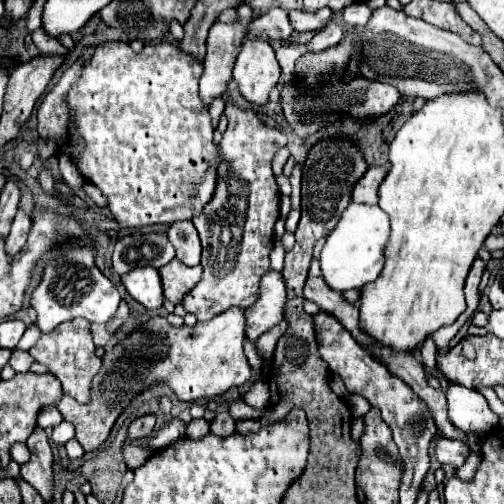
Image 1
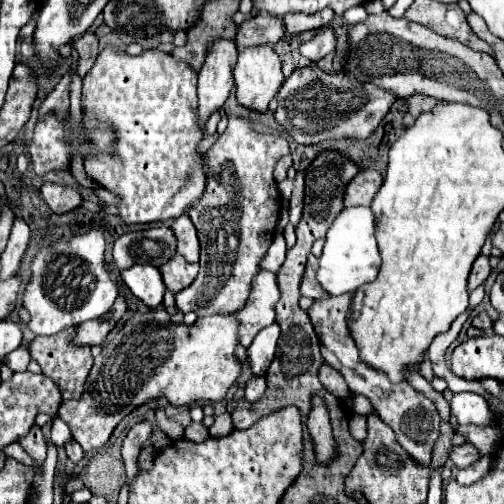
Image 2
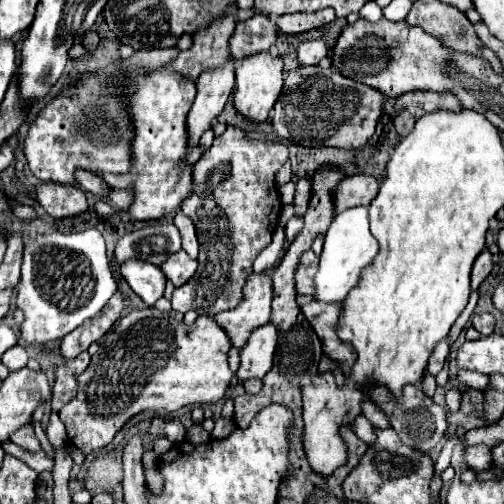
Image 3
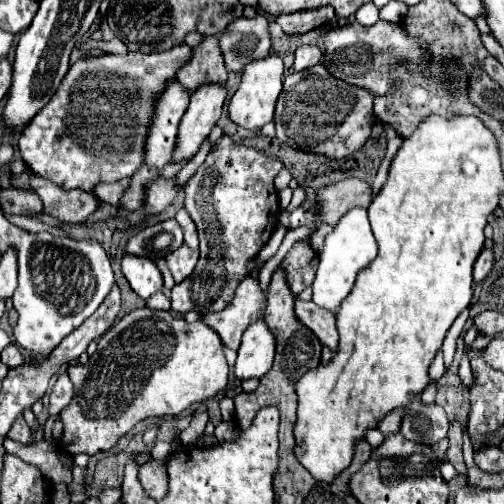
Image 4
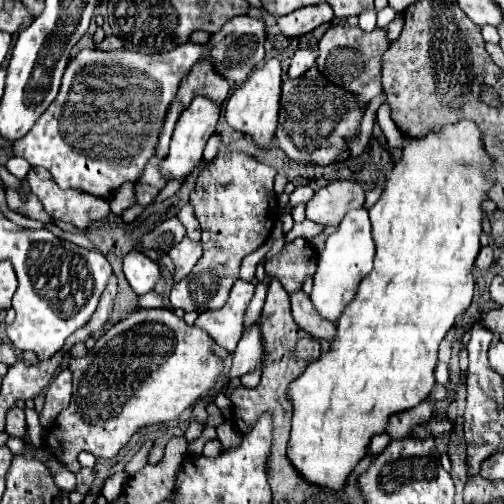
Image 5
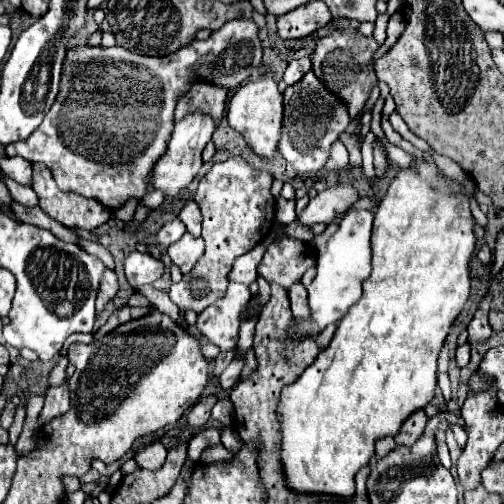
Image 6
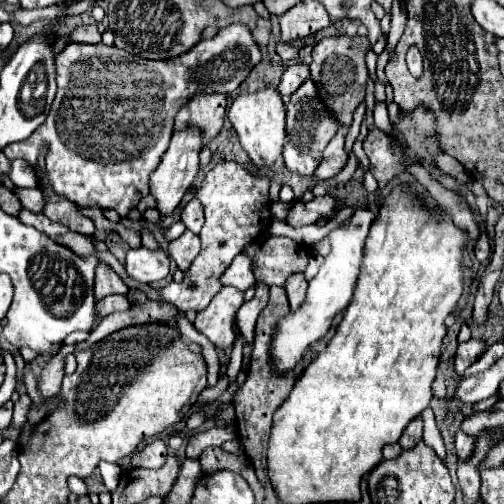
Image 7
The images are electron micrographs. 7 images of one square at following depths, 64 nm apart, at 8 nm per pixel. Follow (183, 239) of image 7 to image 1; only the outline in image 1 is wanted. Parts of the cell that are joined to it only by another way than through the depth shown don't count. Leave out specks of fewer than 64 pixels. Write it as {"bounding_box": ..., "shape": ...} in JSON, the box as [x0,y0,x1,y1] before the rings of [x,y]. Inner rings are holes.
{"bounding_box":[158,258,202,304],"shape":[[[176,258],[172,262],[168,262],[164,268],[160,268],[158,272],[162,276],[164,296],[172,304],[180,304],[182,296],[186,292],[190,292],[202,276],[200,266],[186,266],[186,264],[180,264],[180,260],[176,260]]]}

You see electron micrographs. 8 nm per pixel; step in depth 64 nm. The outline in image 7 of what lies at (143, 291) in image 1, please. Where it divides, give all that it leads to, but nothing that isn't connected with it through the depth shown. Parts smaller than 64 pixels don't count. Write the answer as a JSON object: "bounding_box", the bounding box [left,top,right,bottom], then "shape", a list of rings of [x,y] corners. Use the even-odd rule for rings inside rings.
{"bounding_box":[124,246,170,284],"shape":[[[140,246],[140,248],[128,250],[124,266],[126,266],[126,272],[134,280],[138,280],[142,284],[152,284],[152,282],[164,280],[168,276],[170,258],[162,248],[148,250],[148,248]]]}

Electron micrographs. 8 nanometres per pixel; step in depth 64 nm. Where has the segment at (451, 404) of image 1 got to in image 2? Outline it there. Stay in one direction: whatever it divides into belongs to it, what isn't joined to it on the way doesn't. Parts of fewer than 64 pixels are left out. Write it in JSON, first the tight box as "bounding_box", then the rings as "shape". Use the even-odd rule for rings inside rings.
{"bounding_box":[452,392,492,426],"shape":[[[462,392],[454,394],[452,398],[452,412],[458,420],[458,424],[476,424],[476,426],[488,426],[492,420],[492,414],[488,410],[488,404],[482,396]]]}

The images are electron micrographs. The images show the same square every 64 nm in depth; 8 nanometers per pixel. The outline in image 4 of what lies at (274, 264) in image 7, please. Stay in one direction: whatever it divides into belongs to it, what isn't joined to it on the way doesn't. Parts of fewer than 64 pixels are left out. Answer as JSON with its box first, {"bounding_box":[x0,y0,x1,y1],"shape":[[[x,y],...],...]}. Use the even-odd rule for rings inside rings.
{"bounding_box":[280,242,318,296],"shape":[[[296,242],[282,260],[280,268],[286,274],[288,288],[292,290],[294,296],[298,296],[304,290],[304,286],[312,284],[314,272],[318,268],[318,256],[308,242]]]}

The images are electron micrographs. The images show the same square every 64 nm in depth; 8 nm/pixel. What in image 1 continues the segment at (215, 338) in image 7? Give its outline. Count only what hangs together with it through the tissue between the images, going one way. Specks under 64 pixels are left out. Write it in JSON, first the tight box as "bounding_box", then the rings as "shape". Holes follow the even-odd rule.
{"bounding_box":[246,272,286,340],"shape":[[[280,272],[264,274],[264,280],[260,280],[260,296],[258,296],[256,304],[252,304],[246,312],[246,340],[256,340],[262,332],[276,326],[284,318],[284,314],[282,314],[284,304],[286,304],[286,286],[284,286],[282,274]]]}

